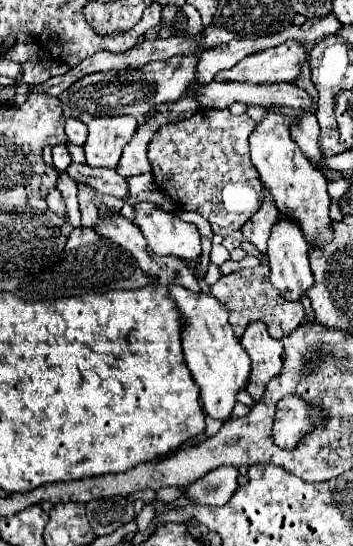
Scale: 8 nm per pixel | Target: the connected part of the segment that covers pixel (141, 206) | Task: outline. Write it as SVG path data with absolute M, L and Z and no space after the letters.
M142 201L134 205L134 223L156 255L198 259L202 253L198 229L184 223L176 211L164 211L156 203Z

